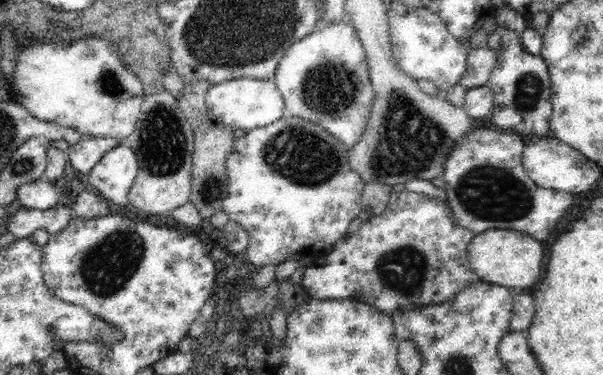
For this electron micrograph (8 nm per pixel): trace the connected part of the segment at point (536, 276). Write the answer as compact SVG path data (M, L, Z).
M490 229L475 234L467 250L467 259L472 272L489 284L503 285L512 292L519 292L536 285L542 275L544 247L526 232L505 229Z

